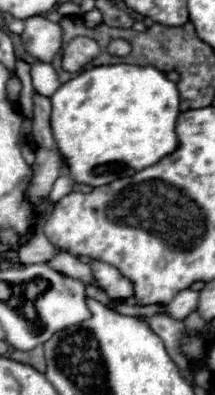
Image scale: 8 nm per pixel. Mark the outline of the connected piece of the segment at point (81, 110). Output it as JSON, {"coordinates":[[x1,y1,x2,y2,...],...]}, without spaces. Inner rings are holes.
{"coordinates":[[126,63,92,67,64,83,50,99,52,99,52,133,62,157,66,159,70,177,76,183,100,187,120,177,132,177,136,171,154,165,156,161,170,155,178,147,178,137,174,131,174,123,180,113,178,89,176,83,166,79,166,75,156,67,150,65,140,67]]}

